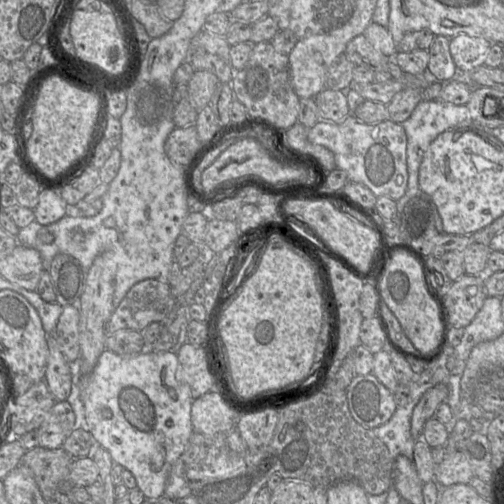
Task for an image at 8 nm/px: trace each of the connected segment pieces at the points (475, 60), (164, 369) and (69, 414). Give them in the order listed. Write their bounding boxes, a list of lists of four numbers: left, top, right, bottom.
[[449,34,492,73],[79,350,194,499],[38,401,75,450]]

